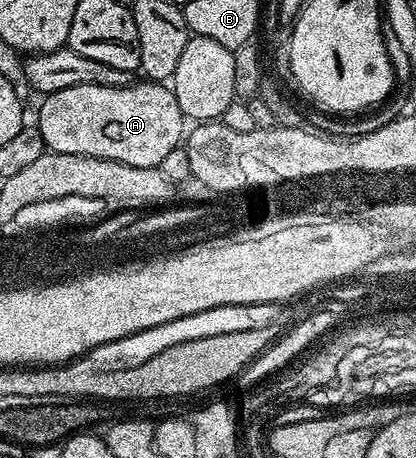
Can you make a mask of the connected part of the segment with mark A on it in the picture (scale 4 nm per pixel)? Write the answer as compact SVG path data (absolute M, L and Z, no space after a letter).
M133 82L126 88L115 88L114 86L70 86L61 92L49 92L43 97L40 104L40 122L38 129L43 140L43 147L53 152L62 154L78 154L79 156L93 156L94 158L106 158L114 162L122 162L126 166L142 166L143 168L160 168L163 159L170 150L181 147L186 136L186 117L178 106L178 98L172 93L171 87L164 82Z

